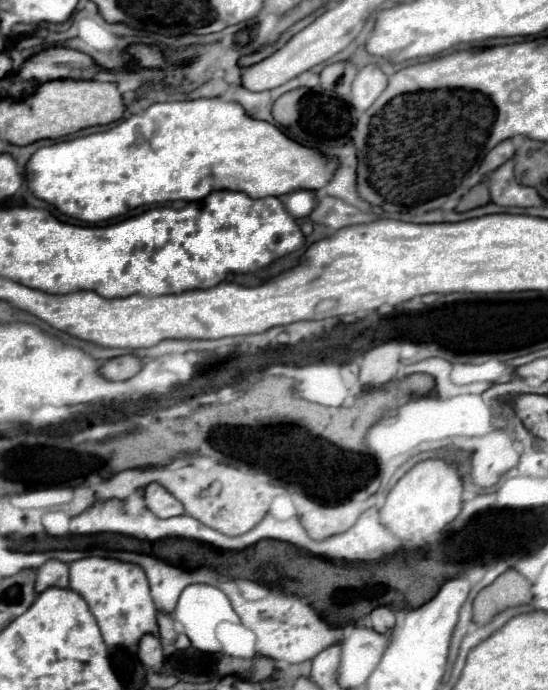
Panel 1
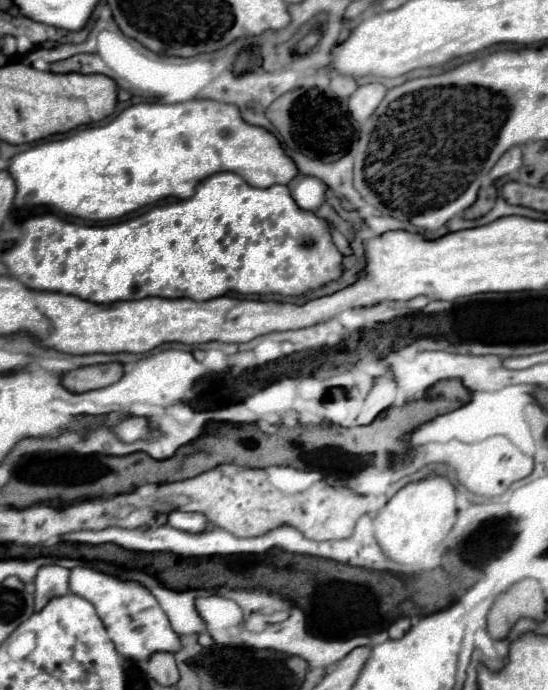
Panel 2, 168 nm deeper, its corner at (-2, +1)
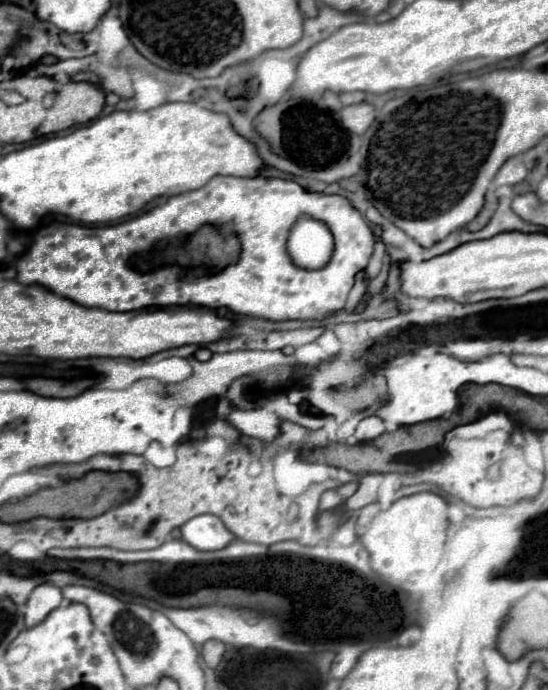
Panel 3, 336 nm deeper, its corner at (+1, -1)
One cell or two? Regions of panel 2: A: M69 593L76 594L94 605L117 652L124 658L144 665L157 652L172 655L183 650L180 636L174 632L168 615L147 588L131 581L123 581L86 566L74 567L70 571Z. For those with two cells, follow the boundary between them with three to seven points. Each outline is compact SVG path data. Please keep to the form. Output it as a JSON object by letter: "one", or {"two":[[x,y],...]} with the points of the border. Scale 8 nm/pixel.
{"A":"one"}

